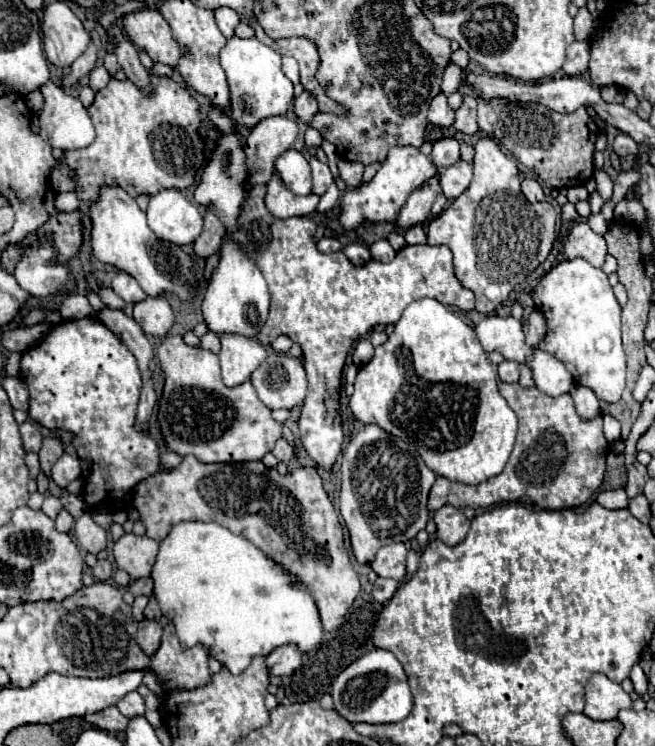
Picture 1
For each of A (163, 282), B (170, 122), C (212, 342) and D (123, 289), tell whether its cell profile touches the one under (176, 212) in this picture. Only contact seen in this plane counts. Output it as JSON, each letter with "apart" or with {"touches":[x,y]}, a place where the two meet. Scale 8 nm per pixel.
{"A":{"touches":[157,235]},"B":{"touches":[167,188]},"C":"apart","D":"apart"}

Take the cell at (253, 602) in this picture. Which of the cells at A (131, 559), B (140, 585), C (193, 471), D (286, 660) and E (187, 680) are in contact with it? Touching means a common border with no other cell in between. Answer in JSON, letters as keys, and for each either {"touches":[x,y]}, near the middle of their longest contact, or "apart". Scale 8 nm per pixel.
{"A":{"touches":[155,559]},"B":{"touches":[153,584]},"C":{"touches":[262,551]},"D":{"touches":[283,645]},"E":{"touches":[180,642]}}

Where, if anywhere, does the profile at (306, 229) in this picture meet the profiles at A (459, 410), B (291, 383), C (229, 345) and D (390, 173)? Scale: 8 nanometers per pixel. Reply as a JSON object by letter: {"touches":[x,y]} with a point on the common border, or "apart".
{"A":{"touches":[431,298]},"B":{"touches":[306,379]},"C":{"touches":[261,343]},"D":"apart"}

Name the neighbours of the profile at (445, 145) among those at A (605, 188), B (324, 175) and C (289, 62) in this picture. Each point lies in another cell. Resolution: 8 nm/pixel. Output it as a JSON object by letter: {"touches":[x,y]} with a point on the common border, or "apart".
{"A":"apart","B":"apart","C":"apart"}

